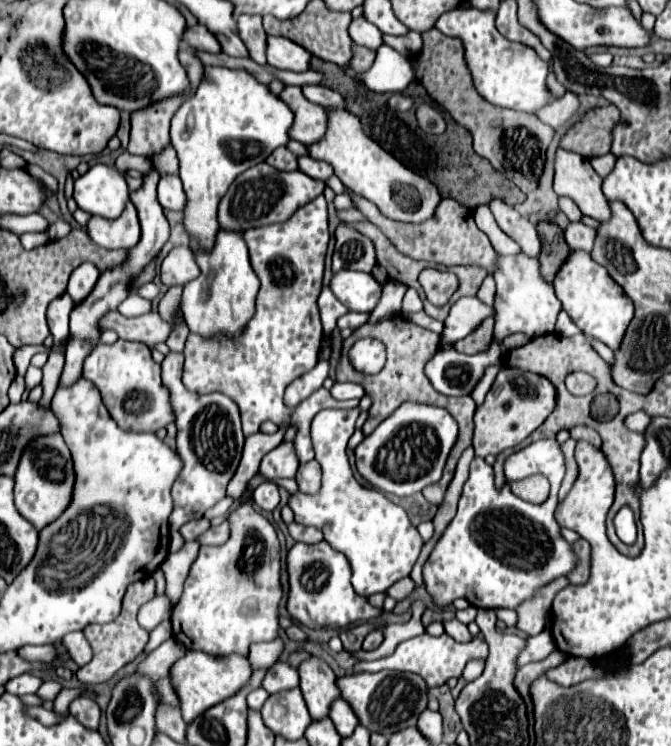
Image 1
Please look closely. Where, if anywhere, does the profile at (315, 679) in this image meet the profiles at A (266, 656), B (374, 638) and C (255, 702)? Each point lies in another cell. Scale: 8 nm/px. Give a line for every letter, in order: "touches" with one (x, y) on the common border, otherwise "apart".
A: apart
B: apart
C: apart

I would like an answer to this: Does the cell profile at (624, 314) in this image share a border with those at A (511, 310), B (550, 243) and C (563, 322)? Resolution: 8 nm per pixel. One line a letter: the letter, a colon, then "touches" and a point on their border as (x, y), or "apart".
A: touches (557, 297)
B: touches (561, 267)
C: touches (572, 320)

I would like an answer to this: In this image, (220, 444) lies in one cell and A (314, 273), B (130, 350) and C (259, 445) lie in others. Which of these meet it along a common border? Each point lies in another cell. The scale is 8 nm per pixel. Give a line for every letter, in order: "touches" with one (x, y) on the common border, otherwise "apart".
A: touches (212, 392)
B: touches (168, 393)
C: touches (237, 465)

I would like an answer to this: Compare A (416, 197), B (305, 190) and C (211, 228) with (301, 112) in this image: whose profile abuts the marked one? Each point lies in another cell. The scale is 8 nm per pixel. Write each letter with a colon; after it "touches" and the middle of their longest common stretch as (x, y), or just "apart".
A: touches (325, 131)
B: apart
C: touches (293, 114)

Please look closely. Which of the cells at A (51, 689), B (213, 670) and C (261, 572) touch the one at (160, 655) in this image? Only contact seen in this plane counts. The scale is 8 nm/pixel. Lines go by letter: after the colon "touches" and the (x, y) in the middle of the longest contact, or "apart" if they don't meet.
A: apart
B: touches (177, 661)
C: touches (180, 642)

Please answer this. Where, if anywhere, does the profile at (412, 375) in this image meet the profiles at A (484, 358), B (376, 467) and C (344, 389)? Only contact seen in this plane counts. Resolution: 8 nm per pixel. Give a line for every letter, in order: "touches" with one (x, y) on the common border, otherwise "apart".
A: touches (431, 383)
B: touches (430, 405)
C: touches (354, 382)

